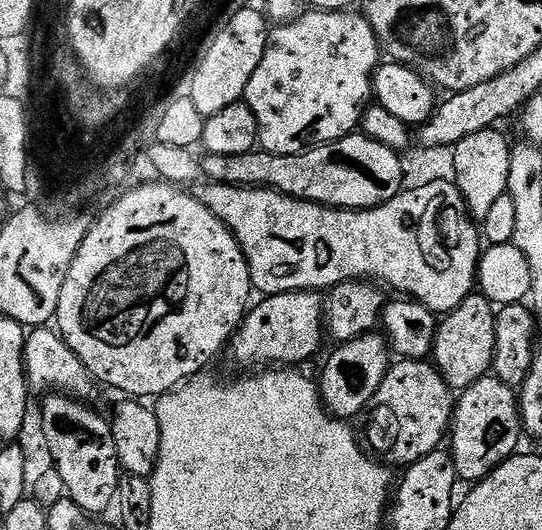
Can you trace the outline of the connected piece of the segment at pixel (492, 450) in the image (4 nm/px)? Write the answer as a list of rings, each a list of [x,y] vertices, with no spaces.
[[[495,377],[479,379],[459,396],[458,409],[450,416],[450,454],[456,461],[457,476],[471,481],[486,478],[499,465],[496,455],[511,459],[517,454],[520,435],[522,424],[517,392]]]

